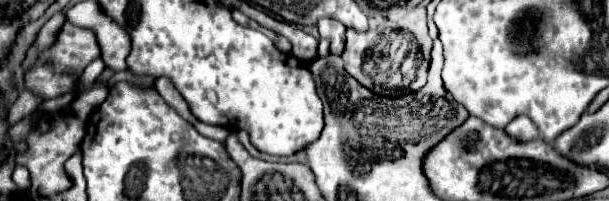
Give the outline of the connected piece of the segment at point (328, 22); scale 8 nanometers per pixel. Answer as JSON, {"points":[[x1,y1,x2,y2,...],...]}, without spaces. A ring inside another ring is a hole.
{"points":[[322,18,318,26,320,26,320,38,330,40,330,52,340,54,344,50,344,30,346,30,344,24,332,18]]}

